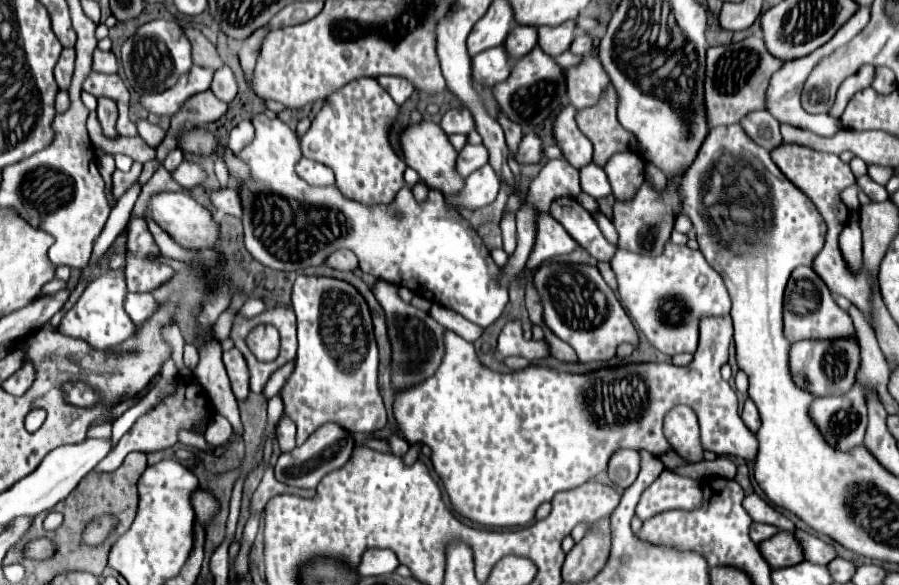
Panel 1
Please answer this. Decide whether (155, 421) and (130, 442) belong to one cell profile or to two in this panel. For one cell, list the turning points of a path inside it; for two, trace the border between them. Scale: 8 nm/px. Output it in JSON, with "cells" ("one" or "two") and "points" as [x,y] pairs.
{"cells":"one","points":[[134,433]]}

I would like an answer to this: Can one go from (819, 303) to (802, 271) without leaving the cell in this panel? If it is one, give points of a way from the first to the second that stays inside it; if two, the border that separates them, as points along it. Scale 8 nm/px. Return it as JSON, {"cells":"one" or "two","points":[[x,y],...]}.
{"cells":"one","points":[[814,278]]}

